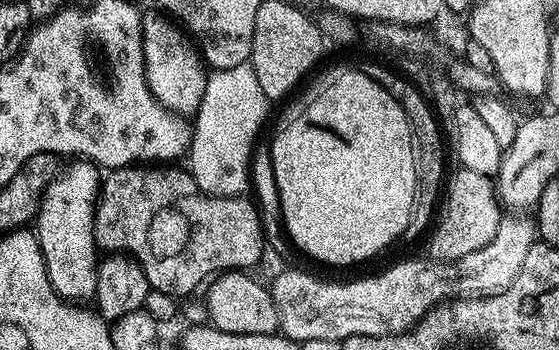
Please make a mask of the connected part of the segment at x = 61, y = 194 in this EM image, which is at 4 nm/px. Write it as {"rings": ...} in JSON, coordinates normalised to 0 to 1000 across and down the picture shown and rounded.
{"rings":[[[129,457],[123,466],[81,537],[61,626],[61,666],[72,689],[72,717],[97,834],[118,863],[150,869],[156,851],[157,860],[170,854],[175,823],[175,706],[168,674],[168,626],[182,497],[168,463]]]}

